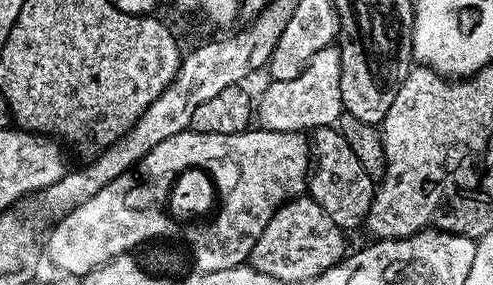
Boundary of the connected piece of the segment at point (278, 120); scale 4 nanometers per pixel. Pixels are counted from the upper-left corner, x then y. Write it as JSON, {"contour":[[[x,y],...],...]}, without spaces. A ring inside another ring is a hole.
{"contour":[[[333,46],[318,50],[314,58],[290,82],[272,80],[264,88],[254,112],[258,117],[259,127],[269,128],[275,132],[303,132],[335,125],[344,111],[342,102],[342,62],[340,49]],[[260,120],[260,121],[259,121]]]}

